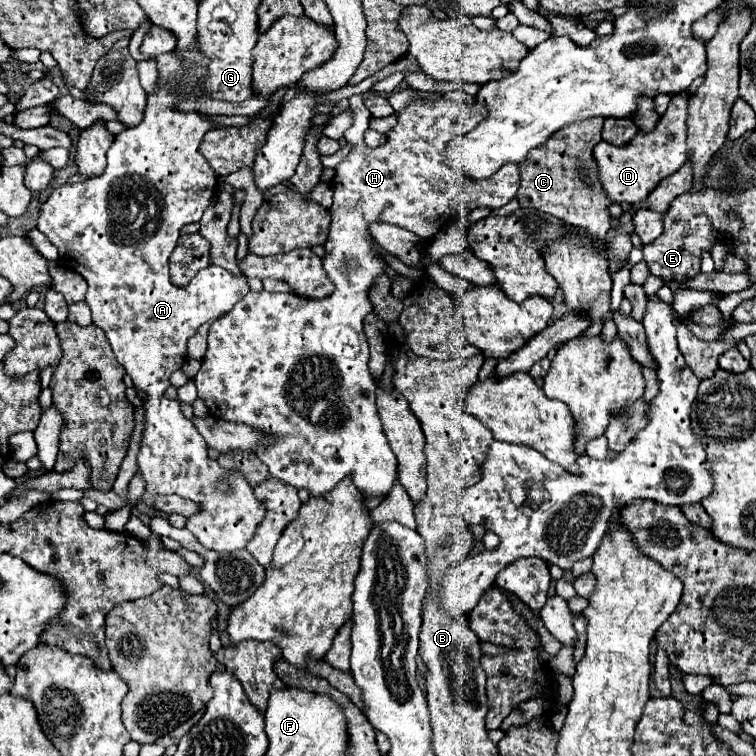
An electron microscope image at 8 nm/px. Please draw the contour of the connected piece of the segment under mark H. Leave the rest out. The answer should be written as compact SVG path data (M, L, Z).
M354 94L350 98L350 110L352 110L352 126L346 130L344 138L350 142L352 150L350 154L346 156L346 160L342 161L335 168L335 176L332 180L332 189L334 196L334 204L330 208L330 214L332 214L332 228L330 228L330 236L328 236L328 242L324 244L326 248L326 256L324 256L324 268L330 276L330 280L336 284L336 290L334 294L330 294L328 298L322 298L322 300L309 300L298 296L298 294L282 294L282 292L248 292L226 316L222 316L220 320L214 320L214 324L210 326L210 332L208 332L208 352L202 360L202 368L200 372L196 374L196 388L198 388L198 398L206 402L208 406L208 412L220 420L230 420L230 422L242 422L262 434L272 434L274 436L274 442L270 446L260 446L260 450L256 450L256 456L268 466L270 474L278 480L284 480L286 484L292 484L294 488L306 488L312 496L320 496L328 490L332 490L344 476L352 476L354 484L358 486L358 490L362 490L366 496L386 496L390 490L392 490L392 484L394 484L394 478L396 478L396 456L394 452L390 450L390 444L386 440L386 434L382 432L382 422L378 418L378 410L376 410L376 382L372 380L370 372L368 372L368 360L370 360L370 352L368 352L368 342L366 342L366 336L364 336L364 330L362 330L362 322L364 322L364 316L368 312L372 312L372 304L370 304L370 298L368 298L368 290L374 286L374 280L376 276L380 276L384 272L384 260L380 256L380 252L376 250L374 246L374 240L368 232L368 224L372 220L384 220L388 224L396 224L400 228L406 228L406 230L420 230L420 226L424 224L426 220L426 240L434 238L440 228L444 228L450 218L452 218L452 202L454 202L454 216L462 216L462 214L468 214L468 210L474 210L474 208L500 208L504 204L508 204L514 196L516 196L516 190L520 186L520 168L518 164L514 162L508 162L504 164L502 168L498 168L490 178L486 180L466 180L464 174L460 174L458 170L452 170L448 164L446 164L446 158L444 158L444 152L446 152L446 146L448 142L452 142L454 138L458 136L464 136L468 134L470 130L474 130L486 116L488 116L488 110L480 104L480 102L472 102L472 104L466 104L462 100L446 100L446 98L436 98L436 100L410 100L400 112L398 112L398 124L386 134L388 136L388 142L384 146L378 146L378 148L368 148L364 144L364 132L368 130L368 122L370 122L370 114L368 114L368 108L364 106L364 100L366 96L364 94Z

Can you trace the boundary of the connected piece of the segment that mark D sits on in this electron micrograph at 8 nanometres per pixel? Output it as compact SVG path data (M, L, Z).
M680 92L680 96L674 96L670 100L668 110L658 120L652 132L638 132L626 146L614 146L604 140L596 144L594 156L596 162L600 164L600 178L604 190L608 192L608 198L612 198L618 204L644 202L648 192L652 192L652 188L656 188L656 184L660 184L664 176L670 176L672 172L684 166L688 158L686 118L688 118L688 94Z

